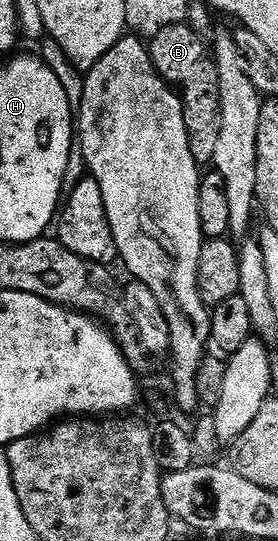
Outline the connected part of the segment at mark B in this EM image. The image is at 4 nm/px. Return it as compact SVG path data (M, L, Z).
M182 23L163 27L163 31L159 31L159 35L155 35L148 42L147 48L158 75L174 90L179 91L183 102L183 119L187 123L190 142L217 141L221 126L219 79L206 38L200 37L187 23Z

